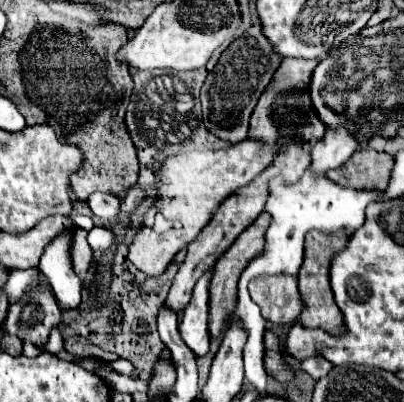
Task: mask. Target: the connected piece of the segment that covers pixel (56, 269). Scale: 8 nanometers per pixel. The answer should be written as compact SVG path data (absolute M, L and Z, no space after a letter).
M71 215L71 221L73 221L73 227L61 231L55 239L51 239L51 243L47 243L39 259L39 271L51 283L51 289L57 297L61 311L75 309L81 303L81 293L83 293L81 279L75 275L73 261L71 261L75 227L85 231L93 227L91 217L87 215Z

